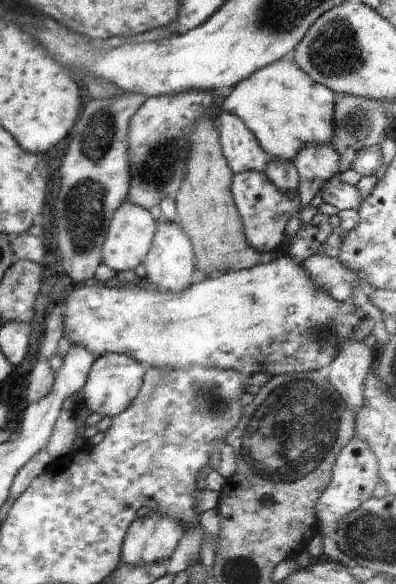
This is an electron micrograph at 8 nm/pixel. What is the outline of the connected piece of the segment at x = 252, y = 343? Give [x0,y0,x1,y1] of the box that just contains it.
[63,256,375,377]

